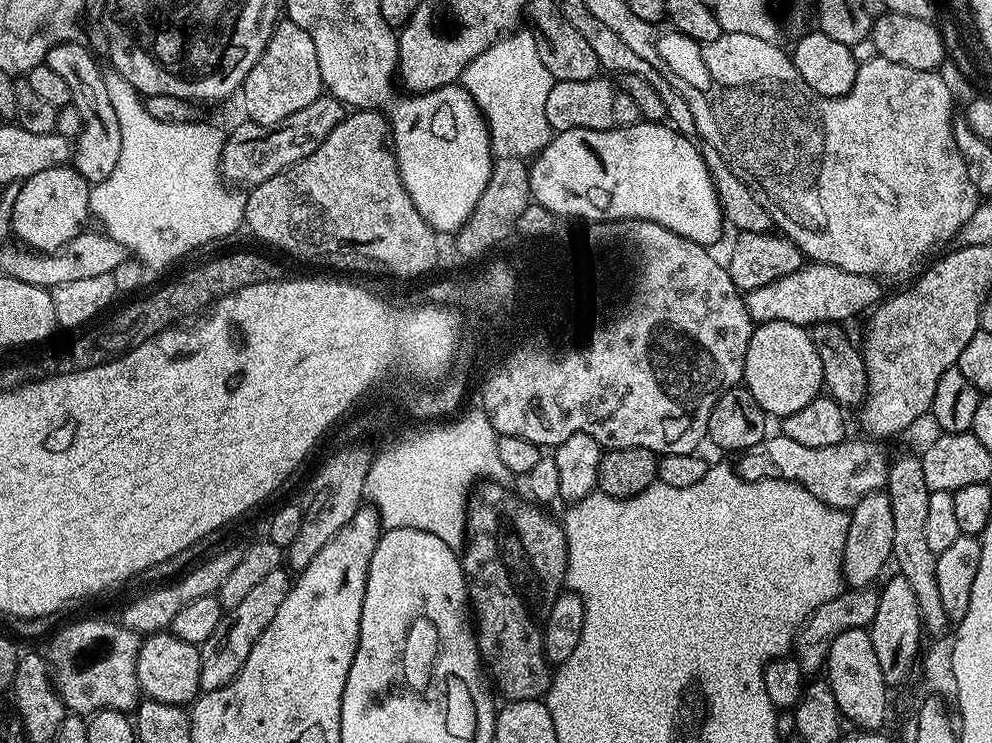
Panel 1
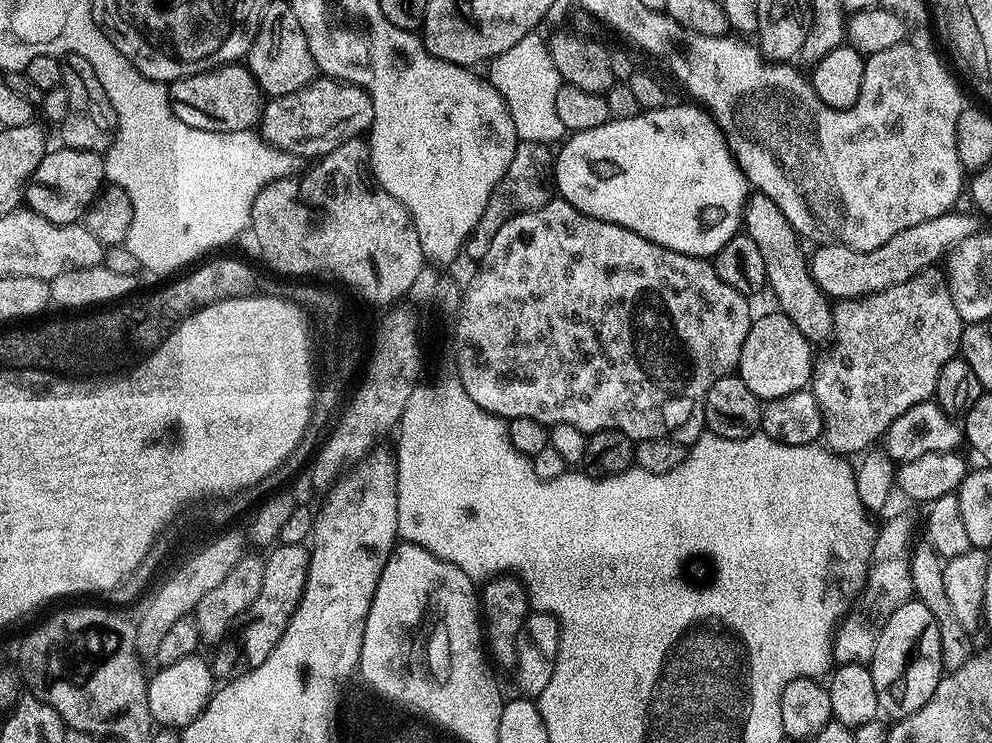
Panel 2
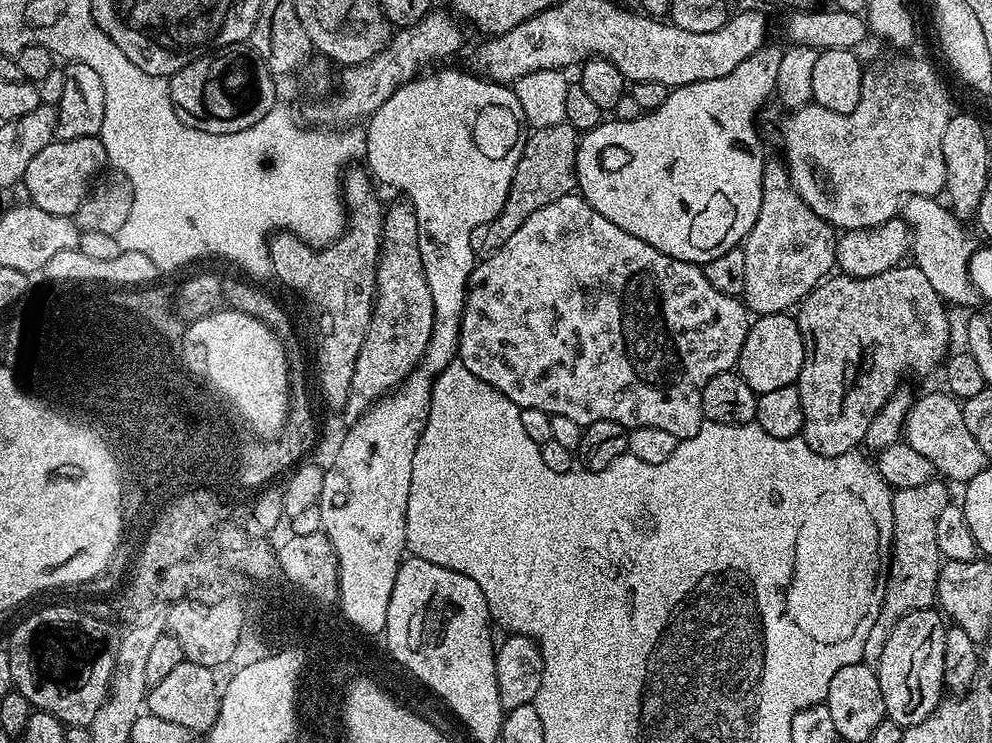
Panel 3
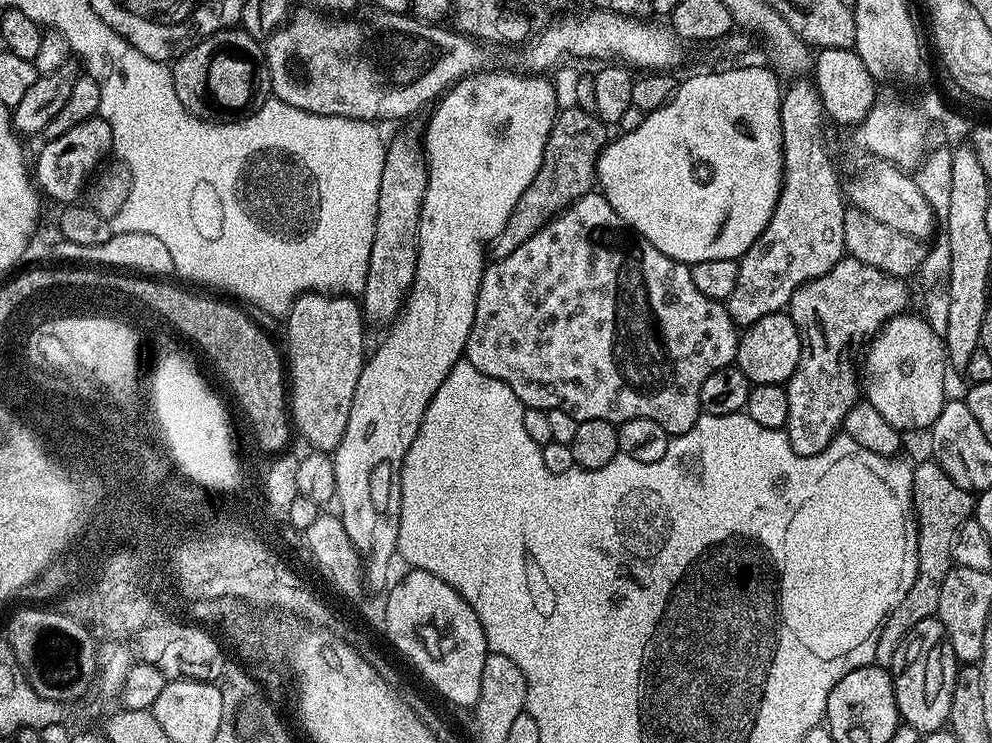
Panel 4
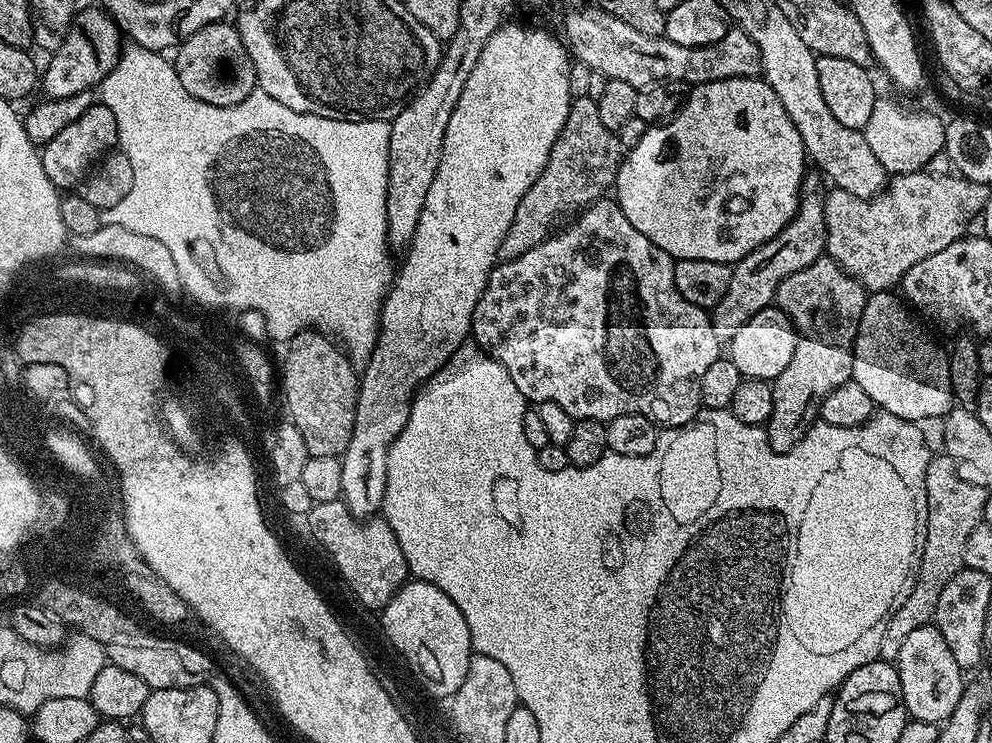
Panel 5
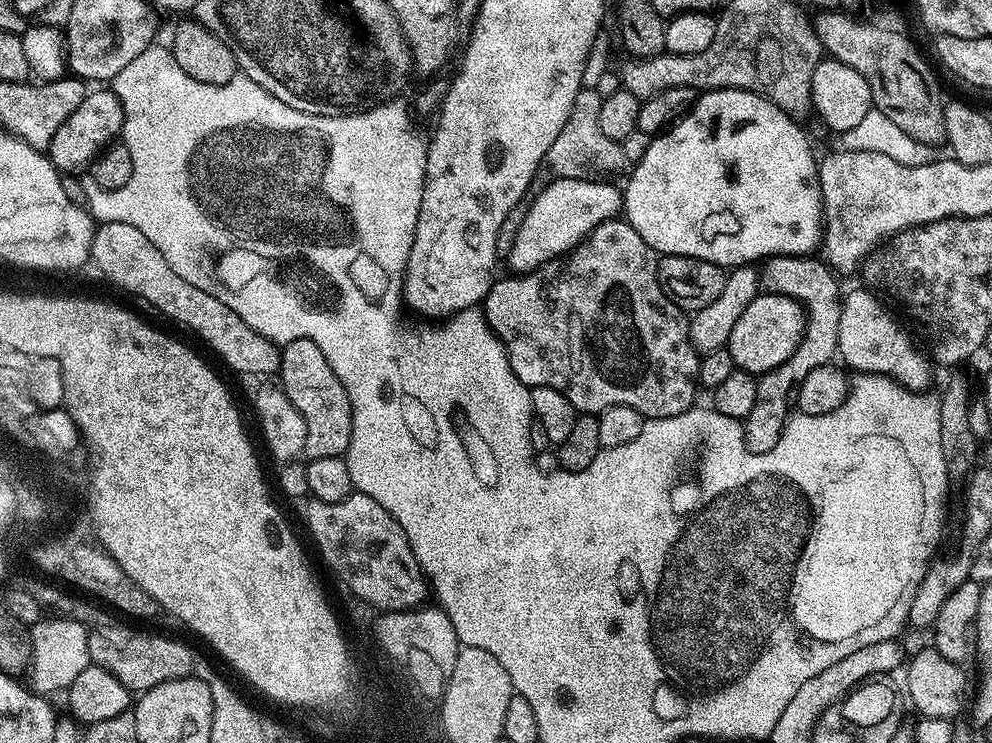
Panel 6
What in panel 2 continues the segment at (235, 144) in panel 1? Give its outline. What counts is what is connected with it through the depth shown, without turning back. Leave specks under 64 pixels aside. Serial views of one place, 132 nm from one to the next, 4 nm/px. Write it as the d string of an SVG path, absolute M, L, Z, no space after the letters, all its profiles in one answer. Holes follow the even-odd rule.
M316 78L308 87L294 90L294 94L271 97L263 105L260 113L258 135L269 147L276 148L279 152L287 152L293 158L299 156L319 158L330 154L330 150L342 146L342 142L363 137L371 129L373 118L374 106L370 102L368 93L359 86L331 78Z

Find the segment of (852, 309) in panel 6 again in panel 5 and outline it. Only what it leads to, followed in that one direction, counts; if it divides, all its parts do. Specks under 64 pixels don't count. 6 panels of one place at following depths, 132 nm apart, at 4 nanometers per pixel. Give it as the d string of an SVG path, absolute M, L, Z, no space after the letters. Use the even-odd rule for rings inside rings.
M873 291L864 301L852 347L852 379L870 394L877 409L898 418L913 422L943 418L954 407L948 357L916 325L917 317L892 295L891 291Z

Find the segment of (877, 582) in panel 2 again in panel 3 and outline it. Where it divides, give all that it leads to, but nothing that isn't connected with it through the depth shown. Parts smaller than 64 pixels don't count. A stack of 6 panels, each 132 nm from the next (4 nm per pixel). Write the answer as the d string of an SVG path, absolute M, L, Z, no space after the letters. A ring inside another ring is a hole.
M933 478L922 486L897 488L893 491L894 530L890 556L894 562L887 565L888 584L886 580L882 588L879 619L884 620L884 624L873 623L872 628L866 633L862 641L865 661L879 661L882 650L886 646L886 638L890 638L892 628L907 612L919 608L931 608L937 603L936 587L942 557L934 533L938 526L938 514L942 514L942 510L946 510L946 506L950 503L947 487L949 488L947 483Z

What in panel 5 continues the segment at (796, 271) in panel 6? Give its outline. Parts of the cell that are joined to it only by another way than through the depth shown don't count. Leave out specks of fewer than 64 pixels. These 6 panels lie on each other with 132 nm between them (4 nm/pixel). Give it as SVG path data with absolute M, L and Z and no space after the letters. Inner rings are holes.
M827 254L778 286L774 304L796 327L796 349L786 370L771 381L774 410L770 410L766 435L773 452L789 452L812 427L826 394L852 379L852 347L865 299L865 287Z

